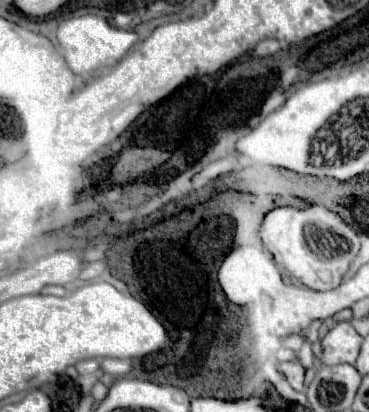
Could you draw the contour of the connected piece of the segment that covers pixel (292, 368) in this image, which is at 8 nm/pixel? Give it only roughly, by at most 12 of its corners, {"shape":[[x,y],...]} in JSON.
{"shape":[[300,361],[282,363],[280,371],[296,389],[304,389],[304,369]]}

